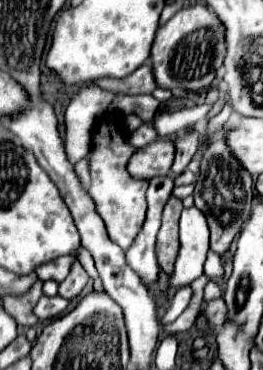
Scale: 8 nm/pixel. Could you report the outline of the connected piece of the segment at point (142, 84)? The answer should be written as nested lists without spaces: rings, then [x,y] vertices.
[[[145,62],[141,68],[137,68],[137,72],[129,74],[123,80],[103,78],[103,80],[93,80],[93,84],[113,94],[151,94],[157,88],[149,62]]]

